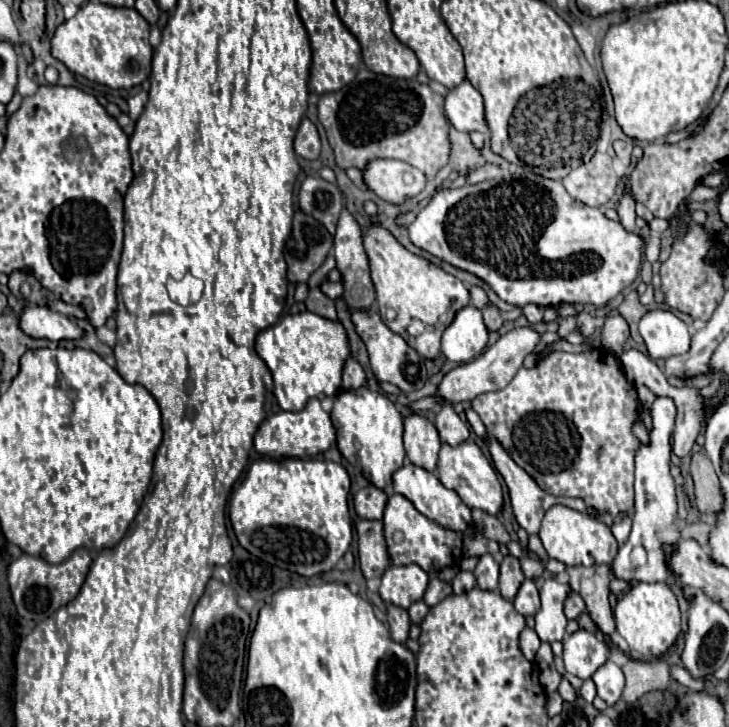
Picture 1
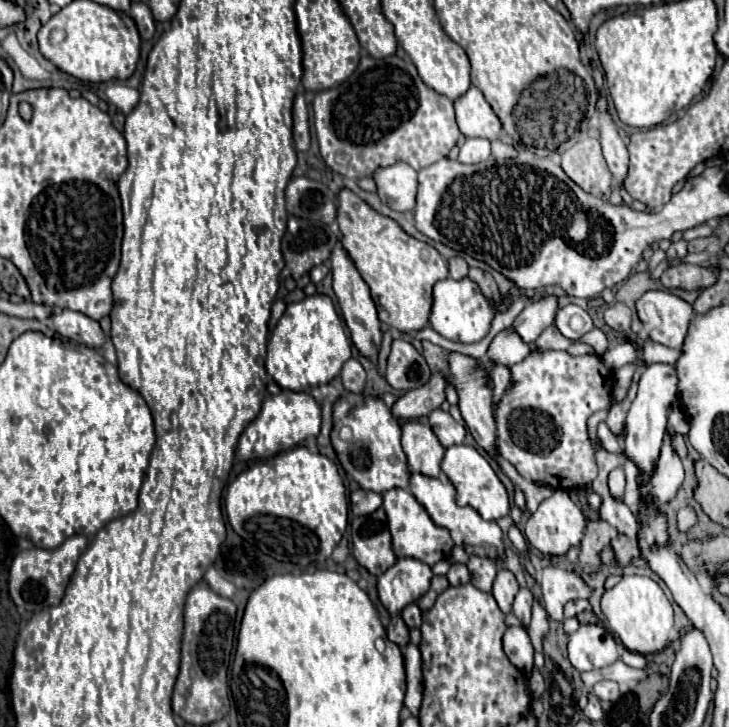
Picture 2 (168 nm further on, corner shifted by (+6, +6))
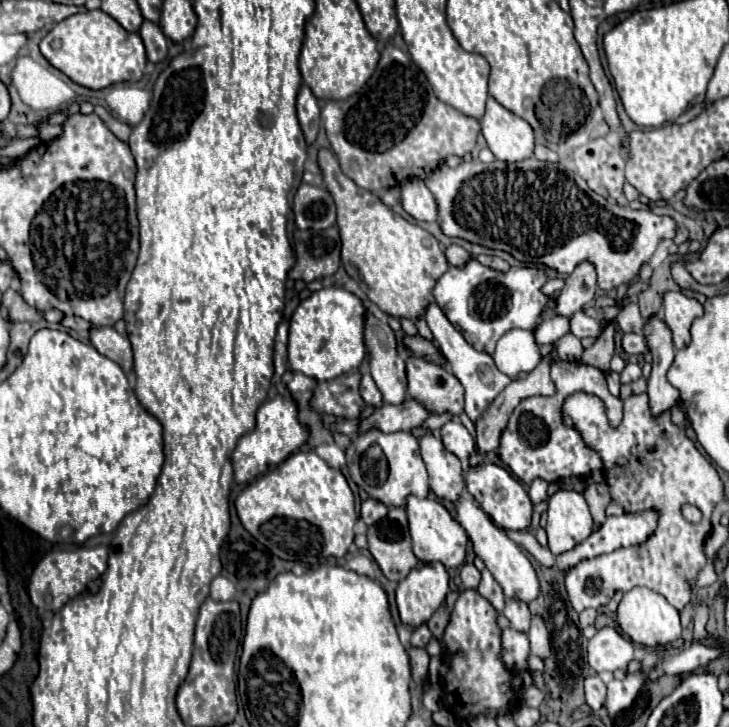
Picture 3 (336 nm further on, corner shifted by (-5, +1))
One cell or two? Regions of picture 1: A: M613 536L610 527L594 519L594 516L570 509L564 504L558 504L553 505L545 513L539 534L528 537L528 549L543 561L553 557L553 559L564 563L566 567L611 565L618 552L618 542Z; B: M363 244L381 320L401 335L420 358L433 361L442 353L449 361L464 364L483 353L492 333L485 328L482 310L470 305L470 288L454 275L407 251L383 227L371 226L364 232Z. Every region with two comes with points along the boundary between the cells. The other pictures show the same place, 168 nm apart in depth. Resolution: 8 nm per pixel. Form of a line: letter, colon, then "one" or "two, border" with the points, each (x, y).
A: two, border (538, 534), (543, 549), (550, 557)
B: two, border (469, 305), (464, 306), (442, 332), (440, 338), (441, 352)

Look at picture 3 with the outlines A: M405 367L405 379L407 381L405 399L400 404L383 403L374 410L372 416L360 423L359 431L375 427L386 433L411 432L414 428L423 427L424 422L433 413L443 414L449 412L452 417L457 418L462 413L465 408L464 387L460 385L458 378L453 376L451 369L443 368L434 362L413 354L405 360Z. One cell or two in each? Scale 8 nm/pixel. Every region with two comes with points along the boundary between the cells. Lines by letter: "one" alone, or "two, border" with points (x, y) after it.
A: two, border (407, 395), (423, 402), (432, 413)

